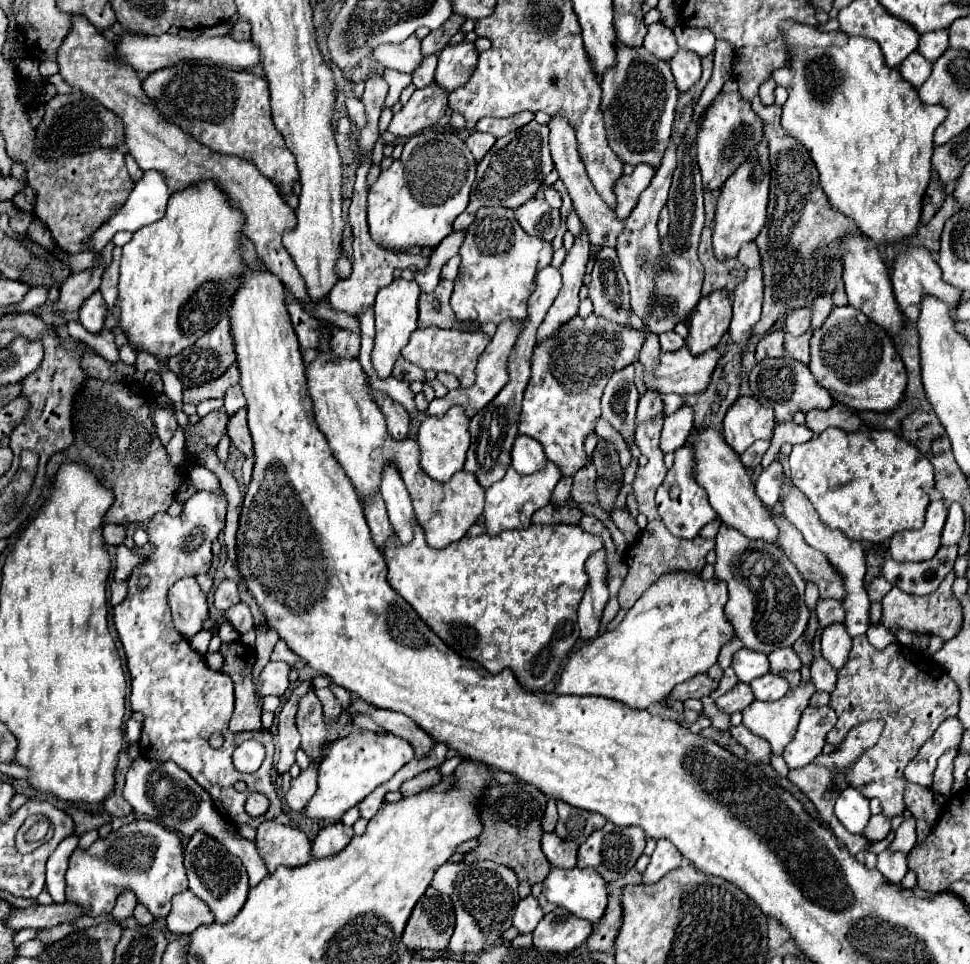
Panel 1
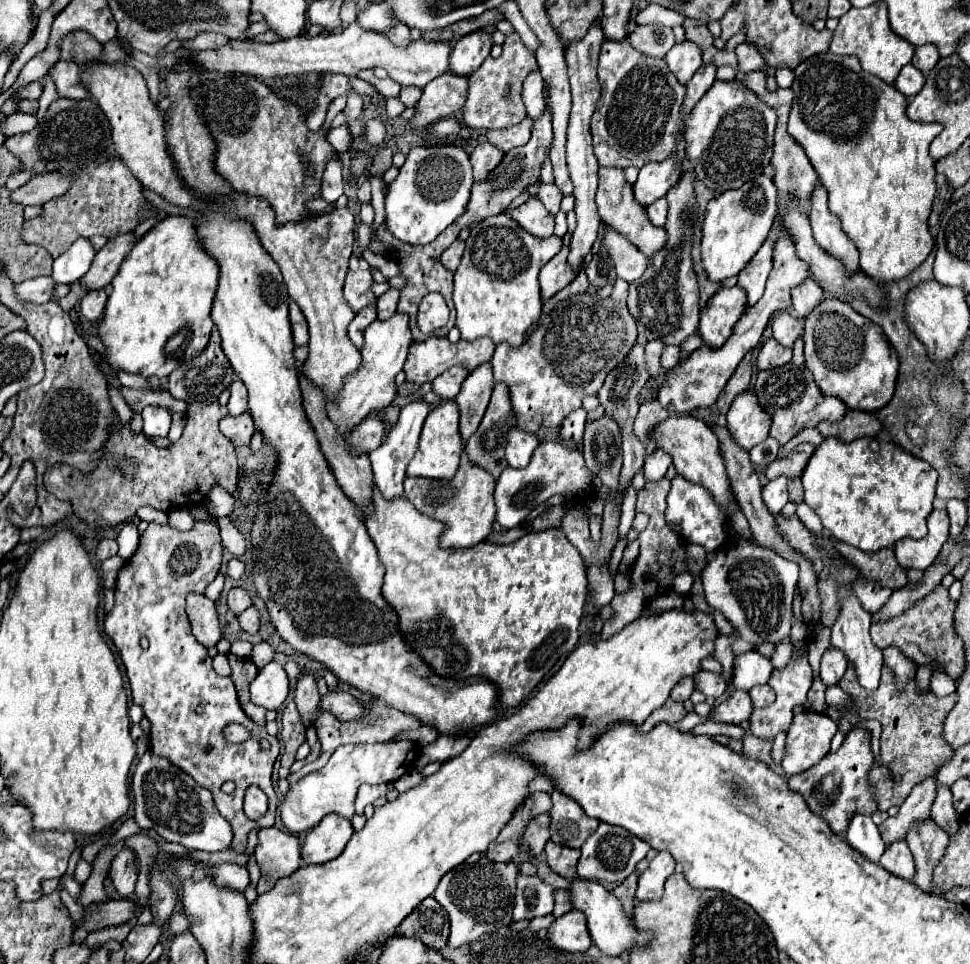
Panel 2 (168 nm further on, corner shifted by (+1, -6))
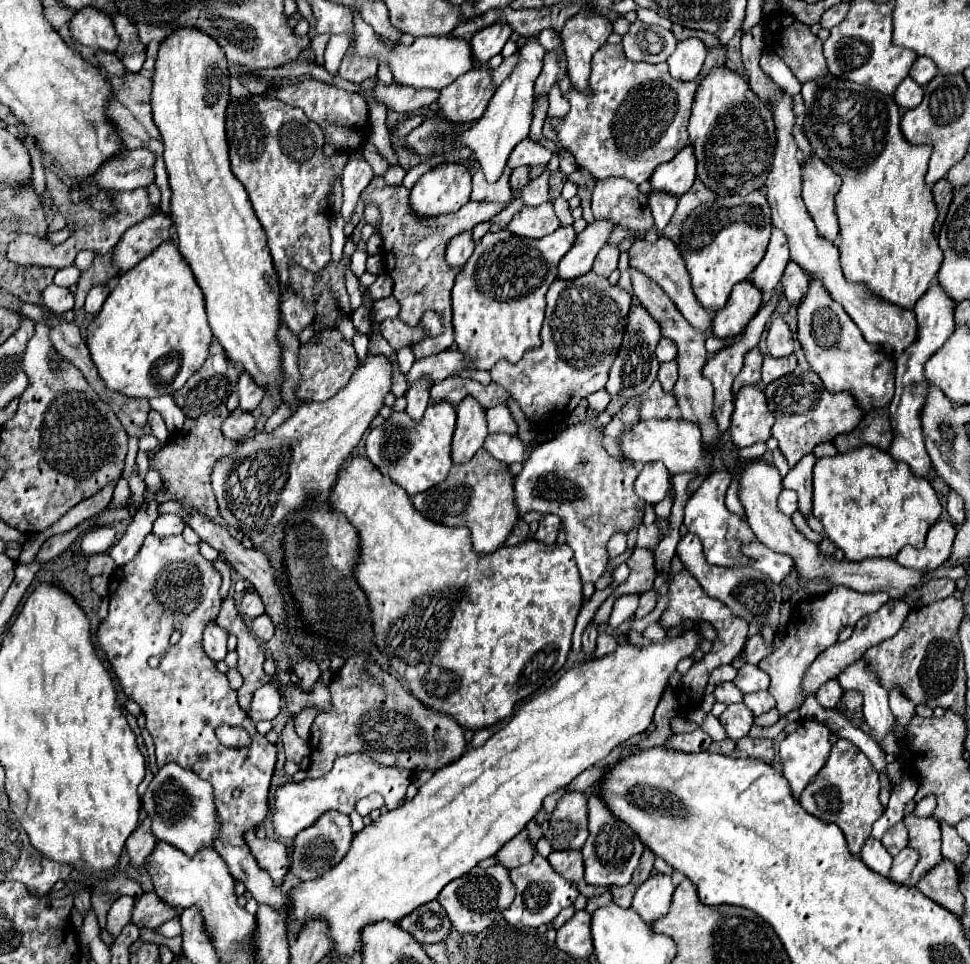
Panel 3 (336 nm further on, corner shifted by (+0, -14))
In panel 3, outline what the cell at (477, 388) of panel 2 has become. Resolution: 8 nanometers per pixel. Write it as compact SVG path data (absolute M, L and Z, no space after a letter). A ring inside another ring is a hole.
M465 396L457 406L457 428L453 434L453 462L469 462L487 438L485 408L473 398Z

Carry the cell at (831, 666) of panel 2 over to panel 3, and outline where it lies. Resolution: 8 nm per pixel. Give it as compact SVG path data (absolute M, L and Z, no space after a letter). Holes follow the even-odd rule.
M837 678L825 682L825 686L821 686L821 688L817 690L817 700L819 700L819 704L821 704L823 708L835 708L835 706L839 704L841 696L843 696L843 690L841 690Z

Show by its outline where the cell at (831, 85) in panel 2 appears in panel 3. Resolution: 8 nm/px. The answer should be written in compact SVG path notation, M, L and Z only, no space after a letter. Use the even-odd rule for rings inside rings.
M831 74L805 82L801 94L805 100L803 134L809 138L813 154L843 178L841 190L835 196L835 214L841 228L839 252L845 278L865 282L879 298L911 310L929 288L929 282L935 278L943 260L943 252L933 234L937 208L931 188L925 184L927 162L933 146L917 146L905 140L899 126L901 110L893 96L877 94L877 90L845 82L845 78L833 78Z

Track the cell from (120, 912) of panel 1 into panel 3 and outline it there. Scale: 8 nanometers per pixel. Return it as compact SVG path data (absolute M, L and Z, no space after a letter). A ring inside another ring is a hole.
M145 818L145 822L127 838L125 842L125 850L127 850L127 856L129 856L129 864L131 866L141 866L145 862L145 858L153 852L155 848L155 838L151 836L151 822L149 818Z

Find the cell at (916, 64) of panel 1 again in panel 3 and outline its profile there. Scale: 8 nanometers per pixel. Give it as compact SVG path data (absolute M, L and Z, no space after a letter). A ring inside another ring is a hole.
M905 78L897 90L895 90L895 102L903 108L903 110L909 110L909 108L915 108L919 102L923 100L923 88L911 80L911 78Z

